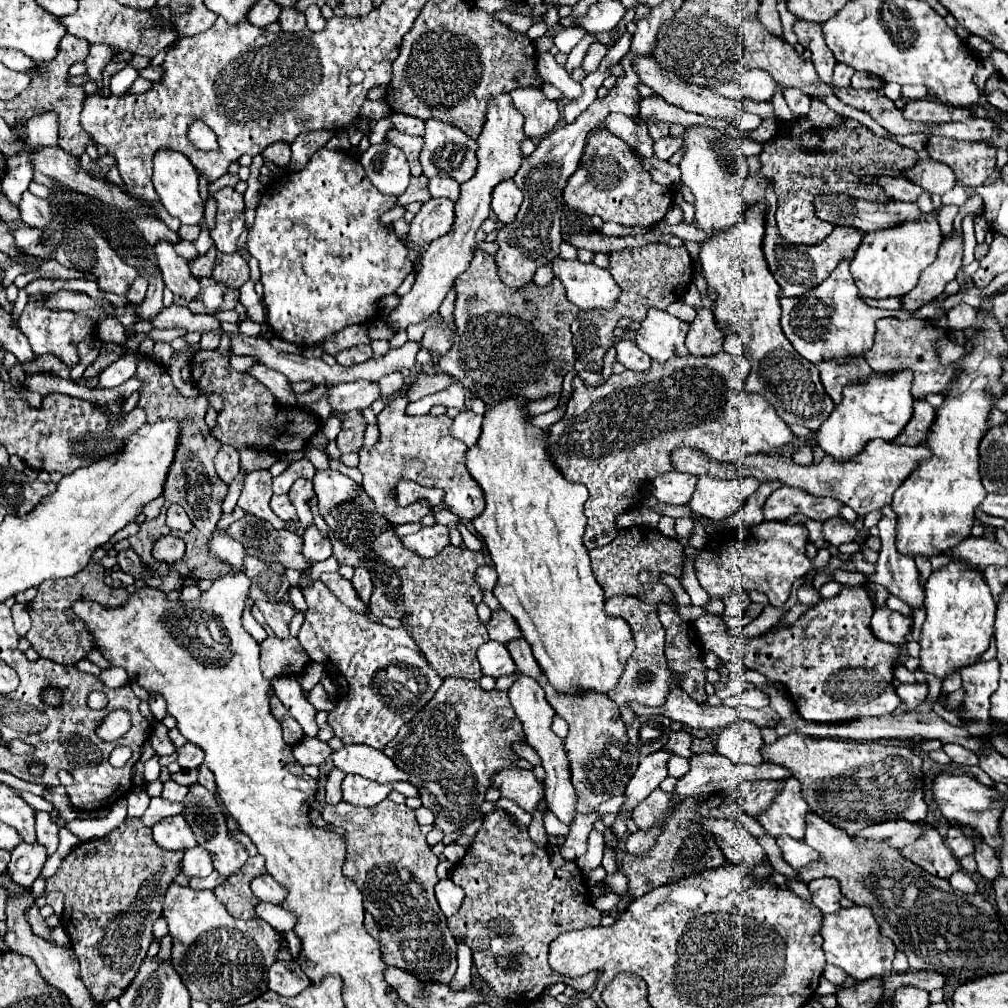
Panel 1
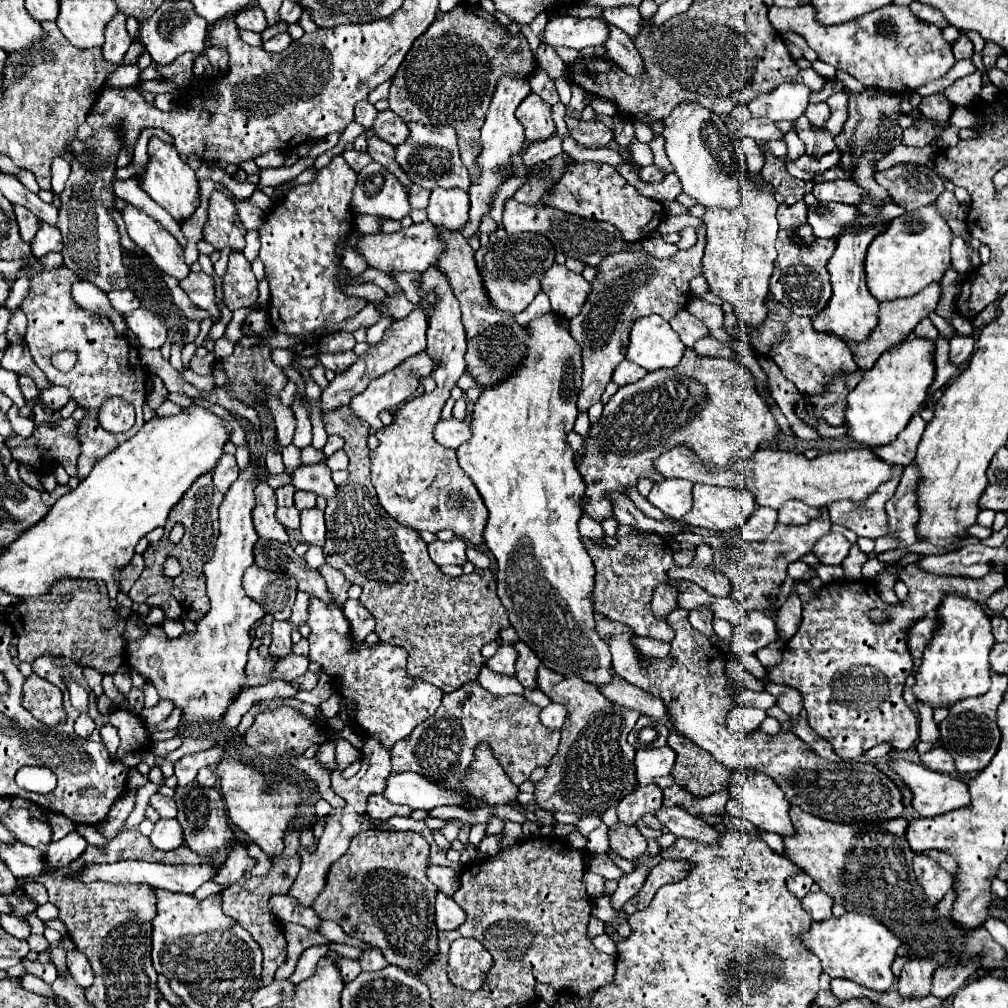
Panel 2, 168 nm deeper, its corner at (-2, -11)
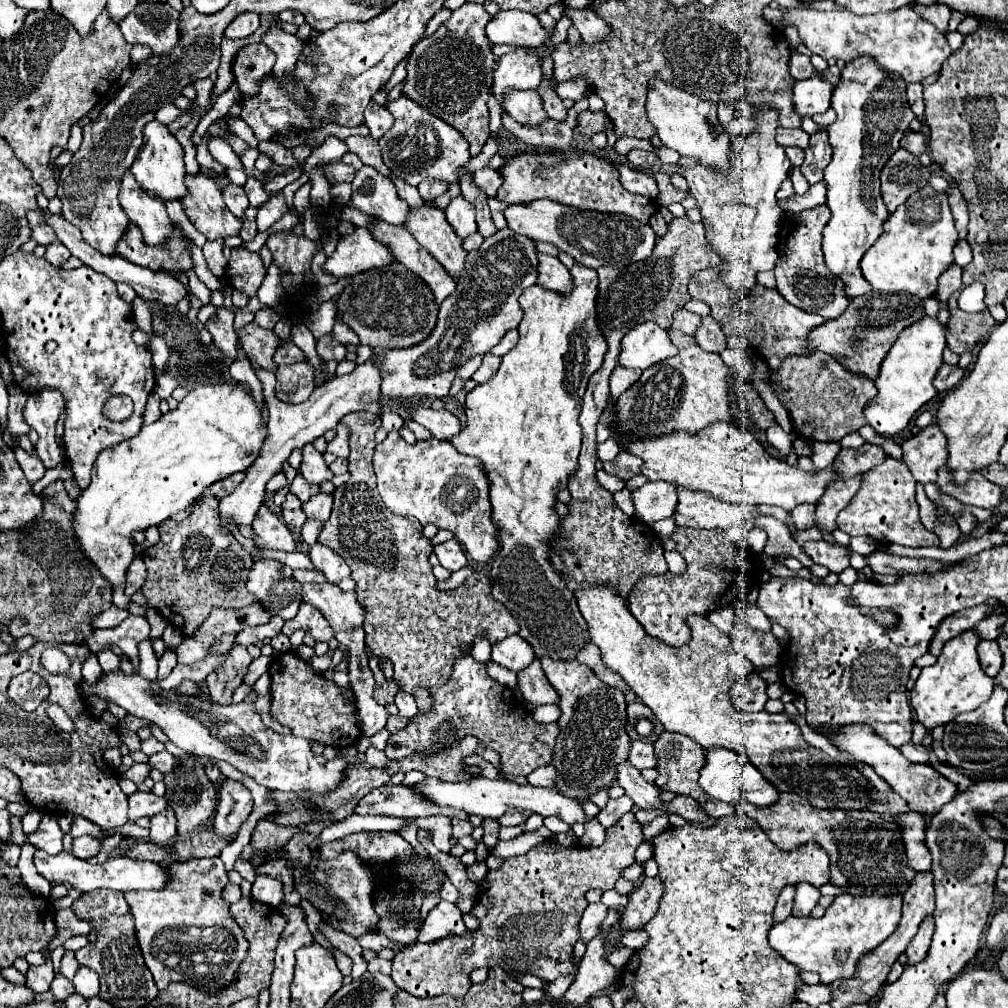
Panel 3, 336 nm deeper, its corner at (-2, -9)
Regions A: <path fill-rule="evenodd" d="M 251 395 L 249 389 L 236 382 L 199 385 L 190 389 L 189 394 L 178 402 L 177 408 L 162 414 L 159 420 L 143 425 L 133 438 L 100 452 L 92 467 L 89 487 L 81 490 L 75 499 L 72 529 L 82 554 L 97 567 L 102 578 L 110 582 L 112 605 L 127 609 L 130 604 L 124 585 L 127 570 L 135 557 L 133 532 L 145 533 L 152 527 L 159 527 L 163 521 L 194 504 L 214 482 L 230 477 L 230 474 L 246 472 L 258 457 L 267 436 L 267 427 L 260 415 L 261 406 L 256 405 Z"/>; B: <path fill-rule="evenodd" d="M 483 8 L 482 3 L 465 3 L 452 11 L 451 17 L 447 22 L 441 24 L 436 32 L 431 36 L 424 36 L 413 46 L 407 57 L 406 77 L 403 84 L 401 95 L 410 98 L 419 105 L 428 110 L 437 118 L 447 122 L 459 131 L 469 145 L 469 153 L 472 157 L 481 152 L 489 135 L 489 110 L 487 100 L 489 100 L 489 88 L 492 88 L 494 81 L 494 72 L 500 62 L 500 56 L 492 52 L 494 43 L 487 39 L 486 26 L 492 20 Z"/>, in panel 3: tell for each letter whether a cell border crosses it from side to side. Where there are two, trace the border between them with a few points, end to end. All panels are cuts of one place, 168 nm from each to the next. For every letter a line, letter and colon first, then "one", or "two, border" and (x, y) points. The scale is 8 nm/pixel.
A: one
B: one

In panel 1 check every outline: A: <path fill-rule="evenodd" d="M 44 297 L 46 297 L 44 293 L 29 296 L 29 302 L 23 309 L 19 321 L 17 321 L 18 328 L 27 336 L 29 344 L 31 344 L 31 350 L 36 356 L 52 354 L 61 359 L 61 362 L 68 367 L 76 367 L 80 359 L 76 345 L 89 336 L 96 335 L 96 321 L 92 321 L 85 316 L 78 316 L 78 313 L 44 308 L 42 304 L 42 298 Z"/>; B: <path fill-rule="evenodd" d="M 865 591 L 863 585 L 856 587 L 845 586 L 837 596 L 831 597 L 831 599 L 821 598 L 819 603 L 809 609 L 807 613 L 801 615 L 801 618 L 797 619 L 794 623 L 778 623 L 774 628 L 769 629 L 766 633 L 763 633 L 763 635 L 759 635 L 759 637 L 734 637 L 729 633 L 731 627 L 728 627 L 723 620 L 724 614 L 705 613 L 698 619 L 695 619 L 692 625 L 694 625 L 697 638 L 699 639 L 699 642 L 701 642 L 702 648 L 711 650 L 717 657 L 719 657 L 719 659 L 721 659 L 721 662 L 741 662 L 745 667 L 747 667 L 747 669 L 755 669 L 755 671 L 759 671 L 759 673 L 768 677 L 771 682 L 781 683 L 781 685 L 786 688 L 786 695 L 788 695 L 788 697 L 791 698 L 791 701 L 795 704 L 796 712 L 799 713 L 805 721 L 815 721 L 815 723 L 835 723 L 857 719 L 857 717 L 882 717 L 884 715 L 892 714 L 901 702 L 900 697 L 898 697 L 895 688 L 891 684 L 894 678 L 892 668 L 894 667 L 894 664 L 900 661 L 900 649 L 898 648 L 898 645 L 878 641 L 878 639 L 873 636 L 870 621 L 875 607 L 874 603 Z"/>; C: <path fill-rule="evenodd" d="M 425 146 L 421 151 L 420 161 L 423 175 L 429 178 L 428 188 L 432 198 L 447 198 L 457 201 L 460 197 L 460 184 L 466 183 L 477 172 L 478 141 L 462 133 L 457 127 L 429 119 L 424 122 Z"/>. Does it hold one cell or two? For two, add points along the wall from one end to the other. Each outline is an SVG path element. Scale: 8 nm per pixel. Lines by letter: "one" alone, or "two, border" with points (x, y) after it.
A: one
B: one
C: two, border (429, 178), (431, 176), (449, 176), (460, 183)

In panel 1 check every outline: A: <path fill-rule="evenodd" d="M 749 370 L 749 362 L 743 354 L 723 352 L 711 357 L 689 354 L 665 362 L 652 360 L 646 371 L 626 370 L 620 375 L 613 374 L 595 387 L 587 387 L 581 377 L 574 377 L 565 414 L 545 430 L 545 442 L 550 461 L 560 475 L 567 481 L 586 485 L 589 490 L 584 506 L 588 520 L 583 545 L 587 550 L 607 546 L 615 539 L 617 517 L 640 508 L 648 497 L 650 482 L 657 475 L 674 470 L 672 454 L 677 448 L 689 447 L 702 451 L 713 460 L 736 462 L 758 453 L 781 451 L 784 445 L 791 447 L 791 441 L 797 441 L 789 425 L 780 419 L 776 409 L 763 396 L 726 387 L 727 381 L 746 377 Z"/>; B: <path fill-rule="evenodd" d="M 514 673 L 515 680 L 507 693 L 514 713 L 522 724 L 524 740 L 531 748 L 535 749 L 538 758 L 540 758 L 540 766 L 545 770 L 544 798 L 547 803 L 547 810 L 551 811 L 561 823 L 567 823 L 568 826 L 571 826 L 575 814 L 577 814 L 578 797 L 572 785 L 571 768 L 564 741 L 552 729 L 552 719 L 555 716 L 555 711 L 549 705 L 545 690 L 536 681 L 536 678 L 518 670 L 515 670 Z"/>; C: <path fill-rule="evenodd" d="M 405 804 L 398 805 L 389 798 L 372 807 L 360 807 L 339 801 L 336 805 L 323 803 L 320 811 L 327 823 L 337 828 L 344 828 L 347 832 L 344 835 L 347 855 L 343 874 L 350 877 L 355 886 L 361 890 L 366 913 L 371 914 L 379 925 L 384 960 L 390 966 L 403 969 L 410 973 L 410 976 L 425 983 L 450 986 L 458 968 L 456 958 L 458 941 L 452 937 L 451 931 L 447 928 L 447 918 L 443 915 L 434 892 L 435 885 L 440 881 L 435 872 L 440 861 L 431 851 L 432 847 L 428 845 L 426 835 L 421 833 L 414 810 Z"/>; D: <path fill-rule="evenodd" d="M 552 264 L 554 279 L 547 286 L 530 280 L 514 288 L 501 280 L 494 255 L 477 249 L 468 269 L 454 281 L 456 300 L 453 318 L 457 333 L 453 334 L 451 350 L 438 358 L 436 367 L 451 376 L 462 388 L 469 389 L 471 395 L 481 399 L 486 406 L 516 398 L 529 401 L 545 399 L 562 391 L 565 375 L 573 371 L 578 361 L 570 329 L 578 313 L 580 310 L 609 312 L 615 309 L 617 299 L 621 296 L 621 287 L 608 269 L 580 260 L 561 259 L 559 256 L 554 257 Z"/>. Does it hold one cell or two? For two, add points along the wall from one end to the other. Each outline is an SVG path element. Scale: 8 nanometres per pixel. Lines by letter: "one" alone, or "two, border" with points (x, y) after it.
A: one
B: one
C: one
D: two, border (554, 277), (556, 276), (561, 281), (566, 296), (580, 309)

